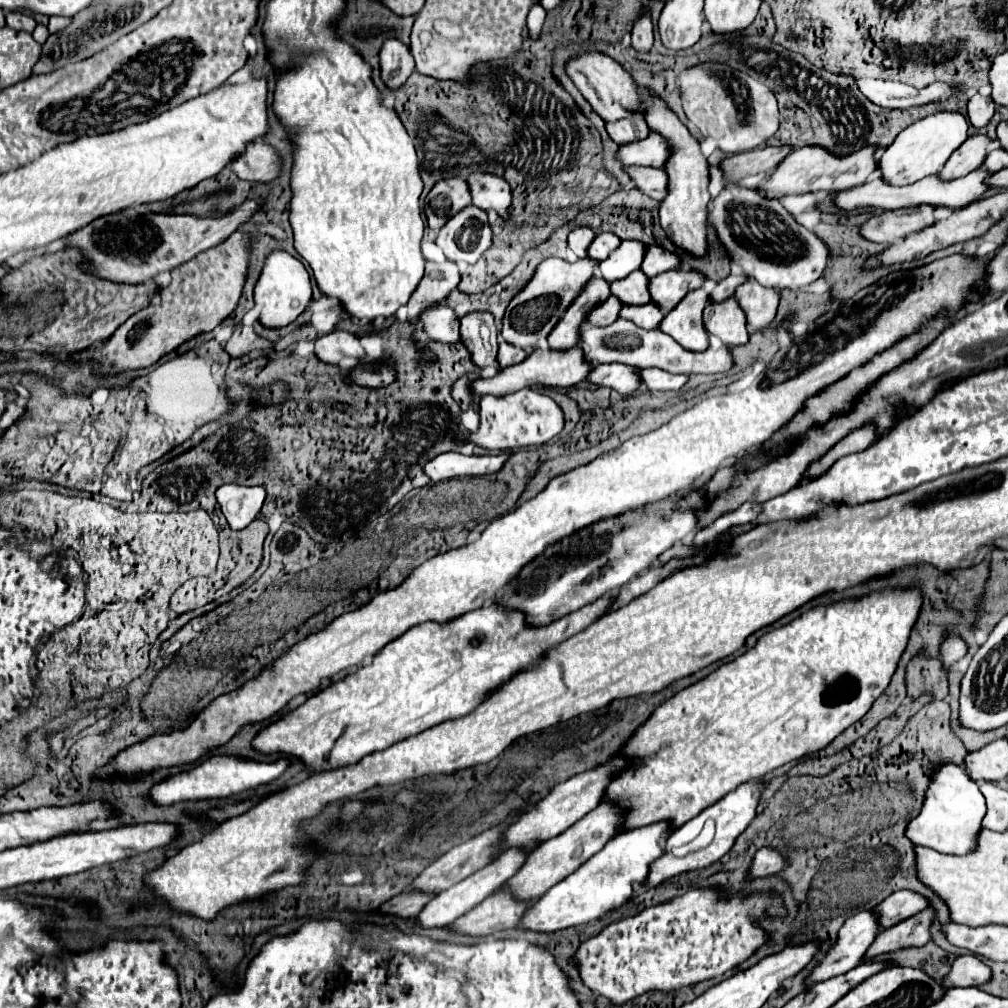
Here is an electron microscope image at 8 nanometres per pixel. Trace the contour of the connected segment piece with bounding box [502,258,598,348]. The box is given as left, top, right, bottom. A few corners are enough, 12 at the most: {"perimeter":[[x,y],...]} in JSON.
{"perimeter":[[544,260],[510,300],[502,338],[546,338],[598,262]]}

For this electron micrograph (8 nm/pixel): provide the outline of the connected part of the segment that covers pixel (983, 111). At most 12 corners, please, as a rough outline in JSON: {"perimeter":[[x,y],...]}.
{"perimeter":[[974,94],[968,100],[968,122],[982,128],[992,120],[992,98]]}

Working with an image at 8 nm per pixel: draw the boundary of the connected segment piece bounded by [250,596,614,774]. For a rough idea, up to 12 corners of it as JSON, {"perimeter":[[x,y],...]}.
{"perimeter":[[602,618],[410,628],[264,726],[312,774],[470,714]]}

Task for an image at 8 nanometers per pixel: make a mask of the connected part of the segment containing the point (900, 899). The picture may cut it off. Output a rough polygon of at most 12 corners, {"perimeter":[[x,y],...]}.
{"perimeter":[[910,890],[890,894],[874,908],[882,930],[922,912],[926,900]]}

